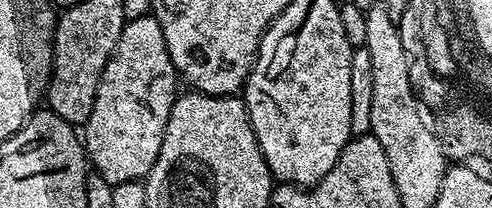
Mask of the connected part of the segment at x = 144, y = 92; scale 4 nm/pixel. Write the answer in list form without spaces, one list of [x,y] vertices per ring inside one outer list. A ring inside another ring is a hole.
[[[152,16],[126,20],[119,42],[101,75],[95,110],[83,125],[83,147],[92,171],[111,185],[144,181],[159,158],[171,106],[177,101],[179,73],[167,54],[163,26]]]

